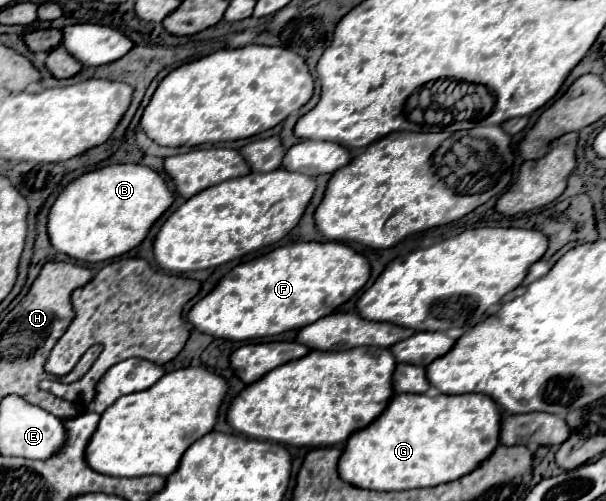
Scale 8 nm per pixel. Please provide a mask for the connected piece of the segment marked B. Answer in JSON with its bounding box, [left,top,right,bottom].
[48,164,174,262]

